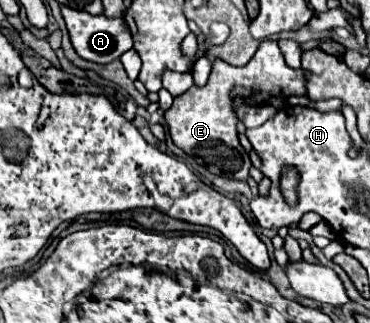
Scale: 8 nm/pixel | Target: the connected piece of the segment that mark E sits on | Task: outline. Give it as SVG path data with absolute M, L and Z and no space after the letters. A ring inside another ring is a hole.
M263 40L255 56L245 66L231 66L221 58L213 60L213 70L205 86L191 86L187 92L177 96L173 100L173 106L165 112L165 122L169 126L171 138L175 146L179 146L185 154L203 158L205 166L223 176L223 178L235 178L235 180L247 180L251 170L249 152L239 144L237 138L237 114L233 108L231 90L237 86L247 88L251 94L247 96L247 102L251 106L269 102L271 96L303 96L307 94L307 70L303 68L291 68L287 66L281 48L275 40Z

